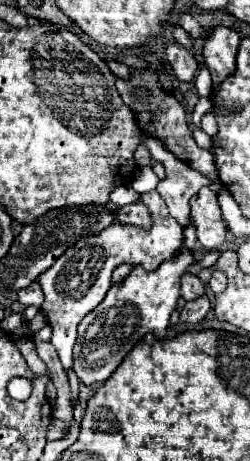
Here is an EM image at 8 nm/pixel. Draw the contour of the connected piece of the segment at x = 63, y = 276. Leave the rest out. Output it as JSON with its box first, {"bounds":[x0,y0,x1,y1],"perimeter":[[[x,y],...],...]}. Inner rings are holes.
{"bounds":[39,190,183,370],"perimeter":[[[152,190],[142,194],[140,199],[151,212],[152,225],[149,230],[143,230],[131,224],[113,222],[101,234],[93,236],[91,244],[89,244],[89,238],[83,238],[71,248],[67,248],[67,252],[63,252],[63,256],[59,256],[59,260],[55,260],[55,264],[47,272],[43,272],[43,276],[39,276],[39,284],[45,294],[45,302],[41,310],[49,318],[49,324],[53,328],[51,344],[55,346],[65,370],[73,364],[71,354],[77,342],[77,324],[95,306],[101,304],[103,296],[111,286],[113,270],[119,264],[143,264],[143,268],[155,270],[163,260],[173,256],[173,252],[183,246],[183,226],[177,220],[173,220],[167,208],[163,210],[165,218],[159,222],[159,214],[165,207],[165,202],[159,193]]]}

